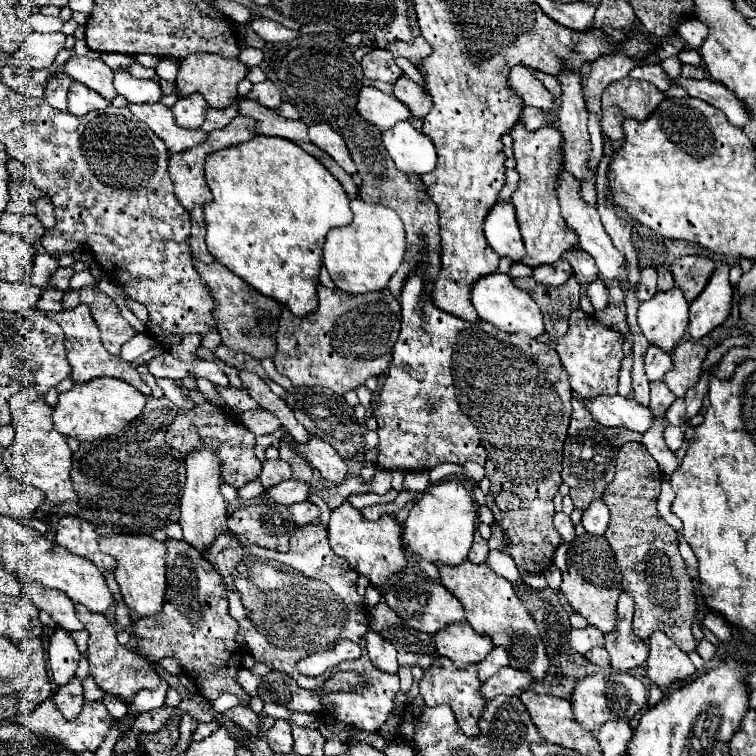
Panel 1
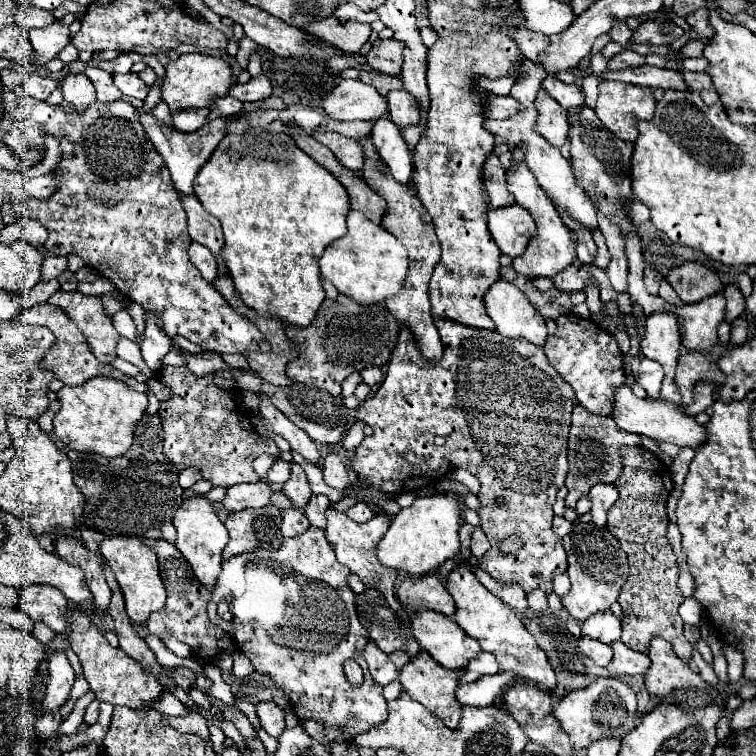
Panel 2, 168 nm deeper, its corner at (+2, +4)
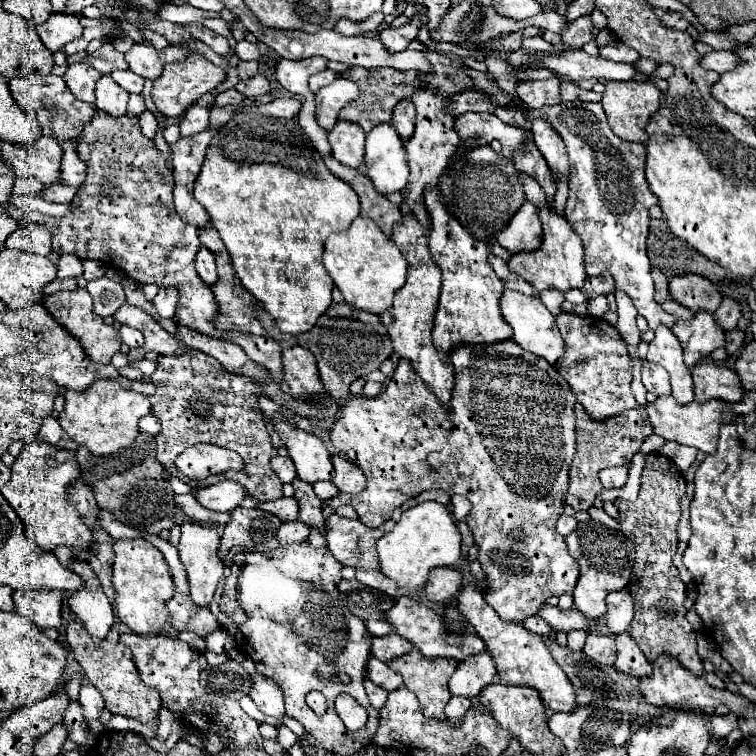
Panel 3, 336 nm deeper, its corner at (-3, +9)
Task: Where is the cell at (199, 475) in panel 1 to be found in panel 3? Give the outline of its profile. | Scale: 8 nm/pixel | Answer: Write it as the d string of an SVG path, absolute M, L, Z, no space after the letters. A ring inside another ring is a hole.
M183 523L181 525L181 543L179 543L179 559L185 565L187 571L187 581L189 581L189 595L195 605L199 607L209 607L215 587L219 579L223 577L223 561L217 557L217 547L219 547L219 531L215 527L207 525L197 525L197 523Z

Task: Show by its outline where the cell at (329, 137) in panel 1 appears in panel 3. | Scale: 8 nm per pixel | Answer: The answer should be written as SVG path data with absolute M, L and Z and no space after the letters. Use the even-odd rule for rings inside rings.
M339 121L333 131L329 131L329 143L333 149L333 157L347 165L357 169L363 163L365 153L365 131L357 127L357 123Z

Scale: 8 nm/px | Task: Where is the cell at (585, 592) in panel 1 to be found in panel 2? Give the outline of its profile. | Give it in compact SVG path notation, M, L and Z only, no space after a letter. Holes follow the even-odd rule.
M592 522L576 524L574 530L564 536L564 550L568 554L568 576L572 580L572 588L562 598L562 606L576 620L584 622L596 612L604 612L604 608L610 608L618 598L618 592L628 576L628 560L620 550L618 540L606 528L596 528Z

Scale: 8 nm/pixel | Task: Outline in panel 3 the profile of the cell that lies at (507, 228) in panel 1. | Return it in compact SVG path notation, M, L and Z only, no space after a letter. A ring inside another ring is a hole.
M525 201L523 207L515 213L511 223L497 233L497 243L507 249L511 255L521 251L535 251L541 247L543 227L539 221L537 209Z

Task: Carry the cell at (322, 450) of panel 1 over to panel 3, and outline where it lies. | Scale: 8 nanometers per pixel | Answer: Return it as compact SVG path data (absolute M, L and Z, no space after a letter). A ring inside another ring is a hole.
M335 455L333 467L335 467L333 483L339 487L341 493L361 493L365 489L367 479L365 479L363 471L353 461L349 461L347 457Z

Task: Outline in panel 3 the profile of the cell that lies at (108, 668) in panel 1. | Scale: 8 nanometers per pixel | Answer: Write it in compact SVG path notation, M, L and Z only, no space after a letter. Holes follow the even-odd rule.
M71 621L67 627L67 643L71 645L77 661L81 663L87 679L101 691L103 699L105 699L105 707L113 713L113 715L123 715L123 717L131 717L137 719L153 729L157 729L157 721L159 721L159 709L161 709L161 699L159 693L151 687L147 687L137 673L137 667L133 663L133 655L129 651L129 647L125 647L123 643L109 643L109 641L101 641L101 643L93 643L91 635L85 631L85 627L81 623Z

